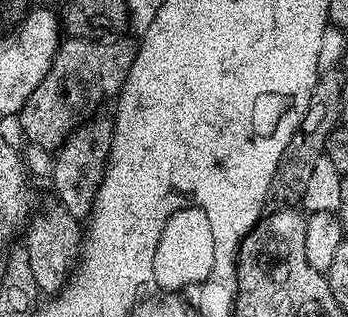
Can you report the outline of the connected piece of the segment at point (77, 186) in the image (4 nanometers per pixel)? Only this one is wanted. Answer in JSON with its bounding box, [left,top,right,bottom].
[54,117,114,220]

